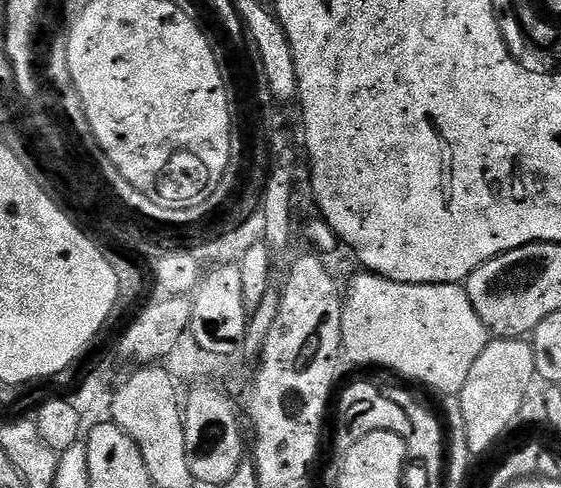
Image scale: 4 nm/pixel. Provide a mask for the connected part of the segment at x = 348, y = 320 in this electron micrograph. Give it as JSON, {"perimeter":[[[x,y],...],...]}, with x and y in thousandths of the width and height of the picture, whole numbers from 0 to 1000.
{"perimeter":[[[642,557],[617,586],[611,613],[610,725],[642,750],[693,750],[720,775],[758,783],[770,799],[818,809],[845,738],[859,730],[873,686],[863,674],[825,584],[709,582]]]}

